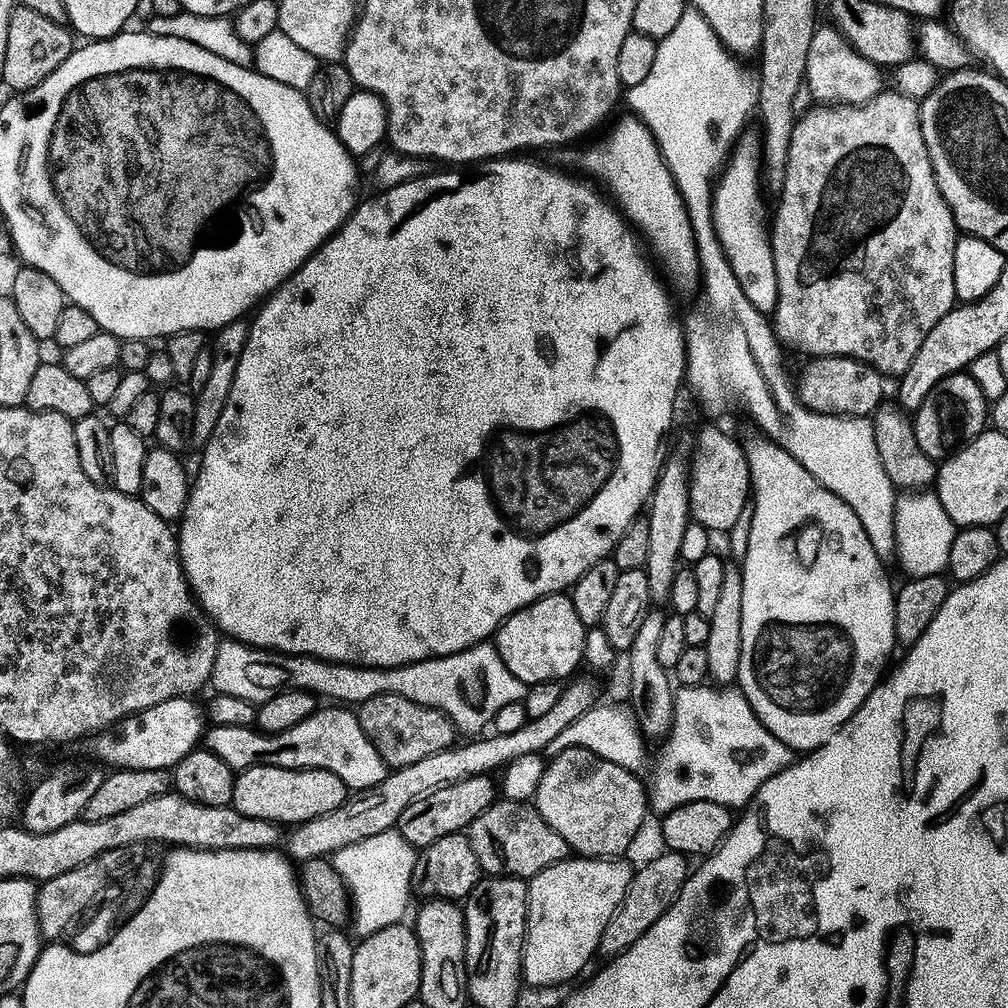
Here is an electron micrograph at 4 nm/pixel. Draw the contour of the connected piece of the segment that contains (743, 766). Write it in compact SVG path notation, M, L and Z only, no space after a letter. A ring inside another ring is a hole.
M701 686L675 689L673 698L673 720L666 739L660 745L660 757L656 760L656 769L652 772L652 788L650 784L650 808L663 814L682 806L686 802L705 800L718 802L733 810L743 809L749 804L752 795L760 789L766 778L774 778L781 770L788 767L794 759L793 749L786 745L754 714L750 702L740 693L736 686Z

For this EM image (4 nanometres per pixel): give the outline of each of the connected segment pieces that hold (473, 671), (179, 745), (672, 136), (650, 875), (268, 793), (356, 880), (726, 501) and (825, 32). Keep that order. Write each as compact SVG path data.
M224 638L221 639L219 648L215 652L214 670L212 671L210 684L211 687L214 686L213 691L215 693L224 693L230 694L231 697L245 698L245 700L250 701L252 704L257 706L268 701L278 693L290 689L305 689L307 692L316 694L317 697L324 698L324 696L326 696L328 698L334 699L331 701L339 702L342 704L351 704L350 702L352 702L353 704L351 705L354 706L359 705L359 703L362 701L368 701L376 694L386 694L387 692L389 692L390 694L402 694L402 698L410 698L410 702L418 702L419 704L426 706L427 708L436 708L440 712L445 712L450 718L450 722L452 723L453 728L455 728L457 733L460 734L464 734L464 732L472 732L468 734L483 733L485 731L485 729L483 730L483 728L486 727L487 724L490 723L491 720L494 719L495 716L503 710L503 708L508 708L511 706L511 704L519 705L521 701L523 701L526 691L526 685L523 684L522 681L520 681L518 678L514 678L514 674L510 674L510 670L506 670L506 662L502 662L502 658L498 654L495 643L492 642L481 642L475 644L474 646L470 646L466 650L462 650L461 652L450 654L449 656L435 656L434 658L430 658L429 660L419 660L418 662L414 662L413 664L403 664L402 666L398 666L397 668L368 668L362 667L360 665L340 664L334 663L329 660L320 660L313 656L294 656L283 652L273 652L273 650L271 649L256 648L252 645L244 644L239 640Z
M175 696L150 706L135 716L125 716L118 730L95 733L96 756L109 769L129 768L130 770L171 770L186 754L190 754L201 743L206 731L206 712L195 704L192 696Z
M685 7L681 20L674 30L666 34L656 45L654 67L650 74L638 86L627 89L626 104L644 125L652 132L662 158L678 186L688 211L691 228L695 234L695 246L698 250L702 293L706 296L706 306L690 311L682 318L684 346L687 364L684 367L685 389L692 394L699 412L707 421L716 422L726 411L736 405L739 398L746 406L753 420L764 427L763 435L789 452L799 464L822 485L830 489L862 522L866 538L874 546L878 558L888 562L896 554L896 531L894 530L894 510L898 499L897 489L892 487L886 470L882 470L882 458L878 458L878 446L874 446L874 430L871 419L867 416L827 416L812 412L801 404L791 381L786 376L783 347L776 337L775 329L769 317L758 311L753 303L742 293L733 267L725 256L725 250L716 234L712 220L712 193L714 181L719 177L728 162L729 155L745 131L744 123L748 115L753 115L758 104L760 85L757 77L743 68L741 61L733 56L724 43L714 34L710 22L702 18L697 8Z
M664 850L661 853L661 856L646 861L641 868L637 867L633 871L632 881L622 898L620 908L612 916L612 920L606 922L606 930L602 930L598 949L601 957L604 955L604 958L611 958L634 946L634 942L638 942L638 938L642 938L642 934L646 934L646 930L650 930L650 926L654 926L654 922L658 922L658 918L662 918L662 914L666 914L666 910L678 898L684 881L688 879L689 861L682 852Z
M256 764L236 772L231 805L250 818L266 819L279 826L295 826L342 806L349 795L350 790L342 778L330 770Z
M389 830L382 834L374 834L374 838L362 838L362 842L354 842L331 857L333 866L341 875L351 897L351 927L356 927L355 935L363 938L382 930L391 924L401 923L405 919L404 911L408 908L408 899L413 899L412 875L417 849L402 838L402 834Z
M706 426L696 436L696 445L690 448L690 471L688 493L690 494L691 519L706 528L709 533L728 534L742 511L742 506L750 501L750 481L748 478L748 458L742 444L732 436L727 436L720 426Z
M817 27L816 33L810 38L810 54L806 54L806 74L804 75L804 83L808 93L812 95L813 101L824 106L870 102L879 92L885 91L886 88L883 76L885 73L882 71L881 65L862 58L862 54L858 54L858 50L854 50L854 46L850 46L848 39L840 32L837 32L835 27L827 27Z

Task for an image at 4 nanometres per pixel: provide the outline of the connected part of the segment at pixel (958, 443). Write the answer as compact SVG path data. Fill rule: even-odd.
M962 371L942 378L932 387L922 406L916 408L912 425L914 438L918 438L918 446L922 446L922 454L943 462L985 431L989 420L990 401L984 395L982 386L978 386L978 382L967 371Z

